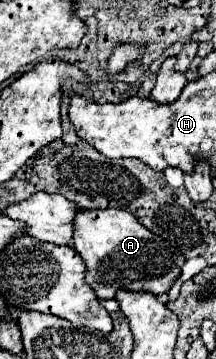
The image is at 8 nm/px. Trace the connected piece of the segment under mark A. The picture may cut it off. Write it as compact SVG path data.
M81 210L73 220L73 228L73 246L87 266L85 280L101 300L115 298L119 290L161 296L169 292L185 264L183 254L173 244L149 232L127 210Z

